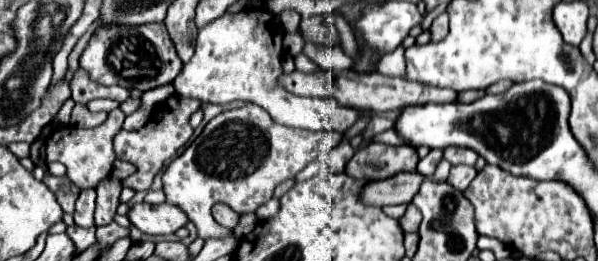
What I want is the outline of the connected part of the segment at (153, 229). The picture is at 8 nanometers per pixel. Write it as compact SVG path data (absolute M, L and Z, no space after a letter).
M136 203L130 207L128 219L134 227L148 235L168 235L176 229L184 227L188 217L182 209L170 203L162 205L148 205L148 203Z

